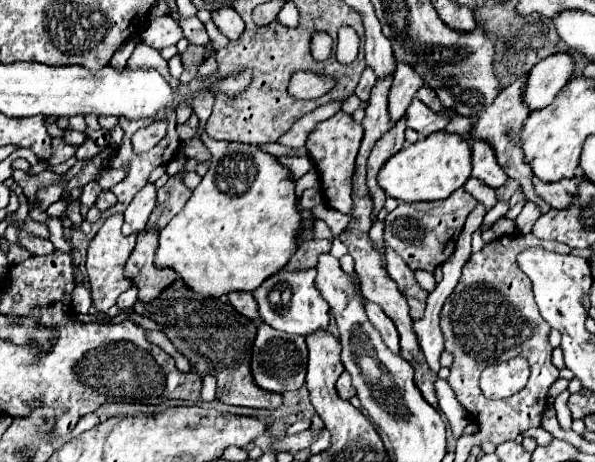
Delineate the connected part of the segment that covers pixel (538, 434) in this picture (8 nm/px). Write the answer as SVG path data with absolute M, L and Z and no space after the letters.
M538 427L538 429L526 429L526 431L522 433L522 437L532 437L538 445L546 445L546 443L552 441L552 435L550 435L548 431L544 431L542 427Z

